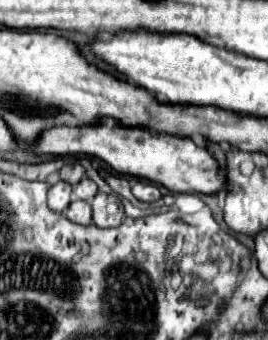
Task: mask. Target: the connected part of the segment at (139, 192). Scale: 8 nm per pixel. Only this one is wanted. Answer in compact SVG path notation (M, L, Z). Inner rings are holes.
M137 182L137 184L133 184L133 196L141 202L155 202L161 198L161 192L151 182Z

